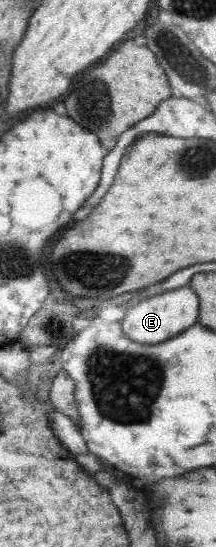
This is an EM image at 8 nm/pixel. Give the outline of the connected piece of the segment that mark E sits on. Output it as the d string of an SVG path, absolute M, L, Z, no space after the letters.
M183 287L177 291L157 295L149 301L141 301L124 317L122 327L133 341L145 345L157 345L187 331L189 327L195 325L195 321L199 321L199 297L191 287Z

